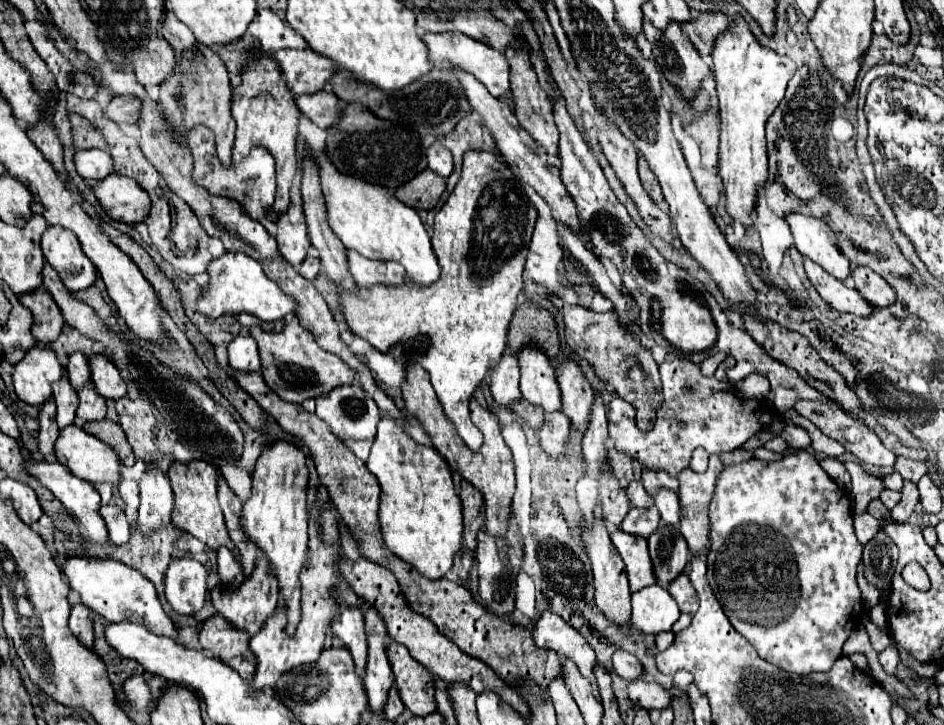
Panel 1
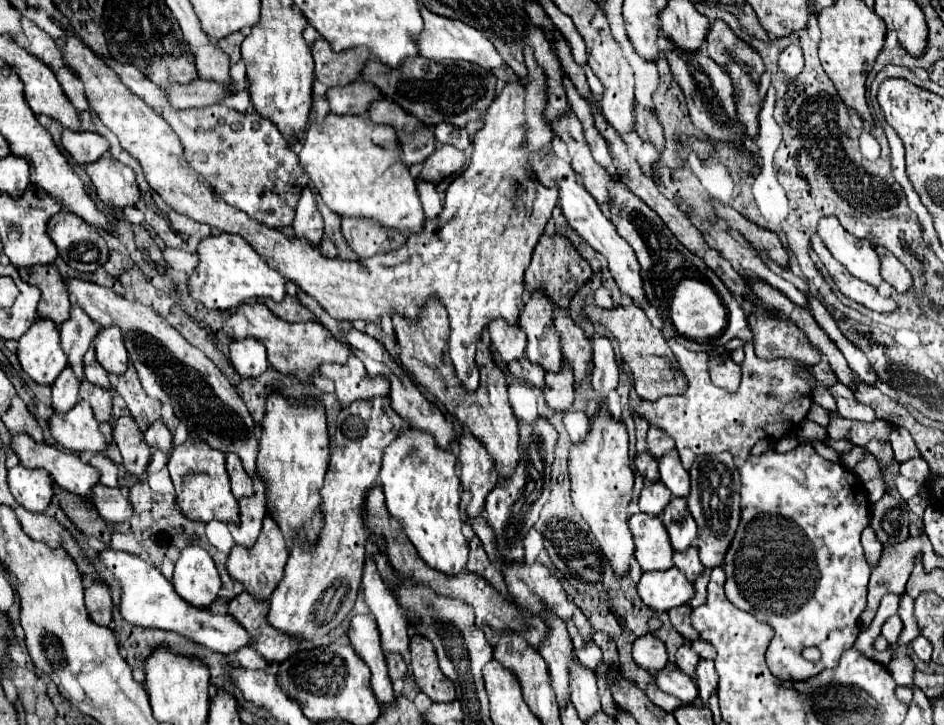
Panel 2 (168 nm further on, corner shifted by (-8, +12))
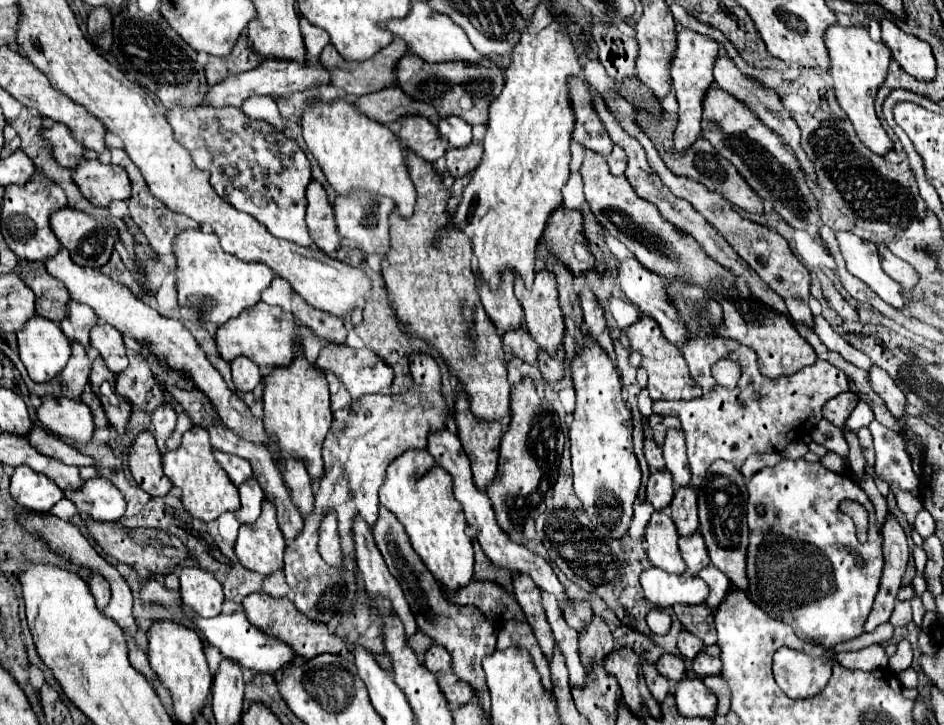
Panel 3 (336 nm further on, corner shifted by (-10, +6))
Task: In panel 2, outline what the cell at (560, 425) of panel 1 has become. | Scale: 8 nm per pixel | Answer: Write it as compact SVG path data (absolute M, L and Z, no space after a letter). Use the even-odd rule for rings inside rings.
M564 363L560 373L546 373L546 387L544 387L546 405L552 411L568 411L574 401L574 375Z

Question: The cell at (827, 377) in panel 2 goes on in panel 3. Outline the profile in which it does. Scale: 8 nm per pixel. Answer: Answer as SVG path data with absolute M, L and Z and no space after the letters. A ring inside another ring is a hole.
M702 335L688 341L680 351L690 367L690 375L704 389L704 397L692 401L656 401L652 409L660 415L676 415L682 421L692 469L690 485L694 489L700 489L708 467L716 459L732 461L734 467L740 469L754 453L782 453L788 443L802 439L812 431L812 427L816 427L828 399L848 391L848 377L844 371L820 359L794 375L784 375L770 381L760 375L756 353L734 339ZM720 359L730 359L740 365L742 375L734 391L724 389L712 377L712 365ZM756 393L760 393L760 399L756 399Z

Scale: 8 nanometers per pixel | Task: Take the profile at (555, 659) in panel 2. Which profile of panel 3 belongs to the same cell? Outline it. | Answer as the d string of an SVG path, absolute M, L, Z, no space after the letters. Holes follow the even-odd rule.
M516 575L512 579L512 585L514 585L514 597L520 603L526 621L532 625L544 655L550 659L554 649L554 635L552 635L552 629L548 627L548 621L540 603L540 589L536 587L536 583L532 583L532 579L528 579L528 575Z

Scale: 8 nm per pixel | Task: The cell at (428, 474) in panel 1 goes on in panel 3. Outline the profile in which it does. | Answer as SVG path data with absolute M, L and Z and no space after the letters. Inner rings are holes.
M398 457L386 471L386 479L380 487L380 503L390 509L404 525L412 549L420 555L434 579L446 591L458 591L472 581L474 575L474 551L472 541L464 533L466 519L460 503L452 493L452 477L446 469L434 465L426 475L412 481L412 475L402 467Z

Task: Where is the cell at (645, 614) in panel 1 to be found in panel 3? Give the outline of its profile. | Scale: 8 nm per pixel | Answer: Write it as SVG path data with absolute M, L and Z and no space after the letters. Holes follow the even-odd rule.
M650 567L640 575L646 599L656 607L672 607L676 603L698 605L708 597L708 585L700 577L670 575L658 567Z

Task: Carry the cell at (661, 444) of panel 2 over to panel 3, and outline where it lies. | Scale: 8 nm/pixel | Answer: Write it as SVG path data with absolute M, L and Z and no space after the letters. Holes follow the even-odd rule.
M652 413L648 417L648 423L650 423L650 429L652 429L652 437L656 439L658 445L664 445L664 435L670 427L680 427L680 421L676 417L664 417L664 415L656 415Z

